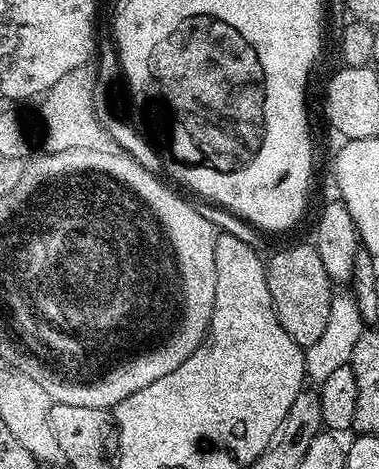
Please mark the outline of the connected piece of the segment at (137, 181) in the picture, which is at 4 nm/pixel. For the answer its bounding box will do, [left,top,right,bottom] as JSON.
[99,150,215,409]

